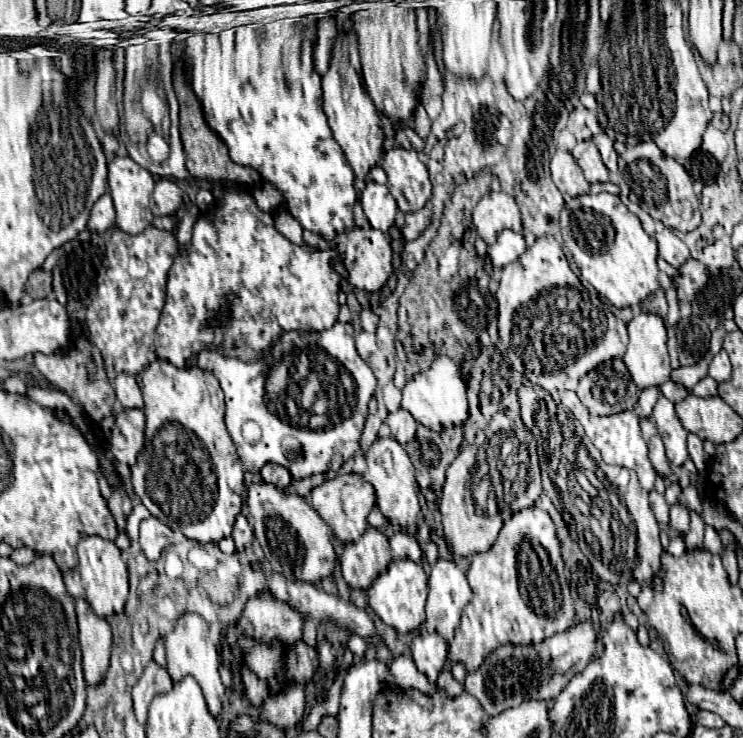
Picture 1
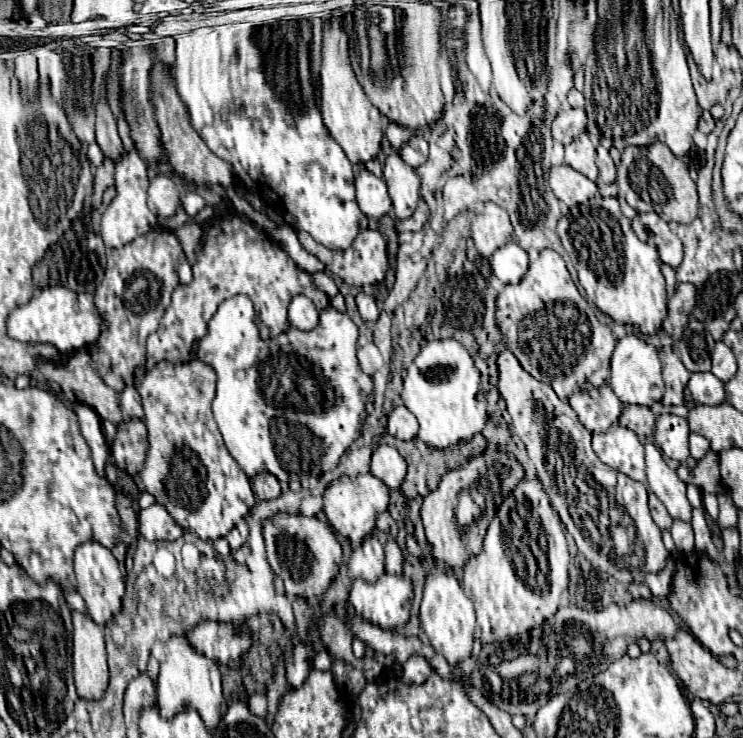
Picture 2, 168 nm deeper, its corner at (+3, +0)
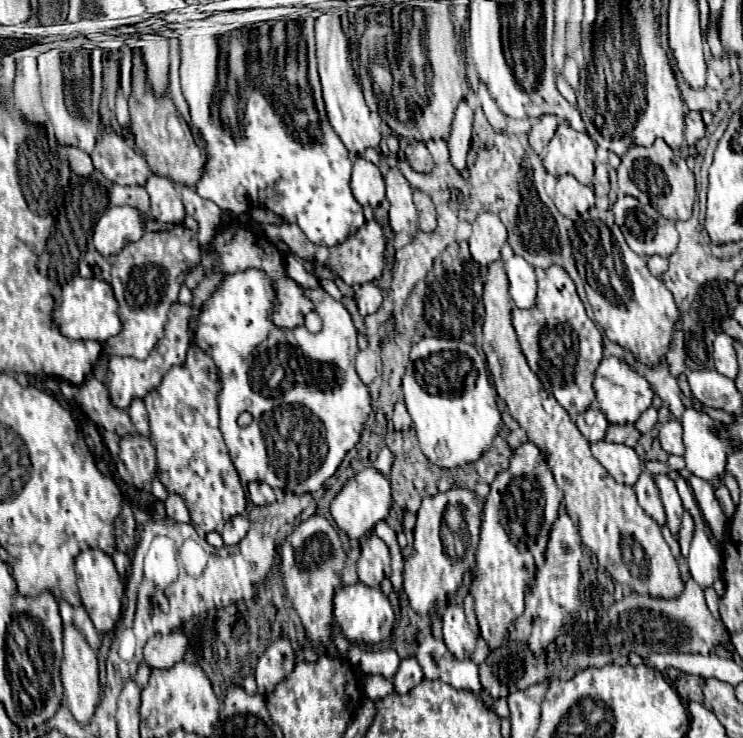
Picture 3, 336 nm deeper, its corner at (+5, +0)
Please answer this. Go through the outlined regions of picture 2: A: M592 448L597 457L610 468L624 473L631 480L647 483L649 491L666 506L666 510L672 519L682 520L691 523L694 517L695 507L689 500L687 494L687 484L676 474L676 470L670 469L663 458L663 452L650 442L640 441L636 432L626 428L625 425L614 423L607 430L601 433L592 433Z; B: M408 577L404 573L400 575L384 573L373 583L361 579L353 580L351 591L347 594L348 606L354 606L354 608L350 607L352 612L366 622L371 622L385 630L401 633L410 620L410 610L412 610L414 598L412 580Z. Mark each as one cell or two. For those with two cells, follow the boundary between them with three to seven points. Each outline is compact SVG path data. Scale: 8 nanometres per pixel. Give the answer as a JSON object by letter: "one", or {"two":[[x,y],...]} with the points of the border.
{"A":{"two":[[644,442],[642,444],[644,447],[644,470],[647,482]]},"B":"one"}

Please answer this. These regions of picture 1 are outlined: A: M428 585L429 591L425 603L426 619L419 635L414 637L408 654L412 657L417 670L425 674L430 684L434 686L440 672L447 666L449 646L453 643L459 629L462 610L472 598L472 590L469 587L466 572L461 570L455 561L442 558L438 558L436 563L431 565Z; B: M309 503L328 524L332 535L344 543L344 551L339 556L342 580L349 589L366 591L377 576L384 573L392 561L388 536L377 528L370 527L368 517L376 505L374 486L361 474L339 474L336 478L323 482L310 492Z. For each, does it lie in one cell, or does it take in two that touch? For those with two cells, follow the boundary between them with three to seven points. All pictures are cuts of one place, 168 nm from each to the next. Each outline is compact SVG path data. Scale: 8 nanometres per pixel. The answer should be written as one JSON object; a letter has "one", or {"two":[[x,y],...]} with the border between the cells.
{"A":{"two":[[423,628],[428,632],[438,633],[449,645]]},"B":{"two":[[369,527],[356,540],[344,543]]}}

